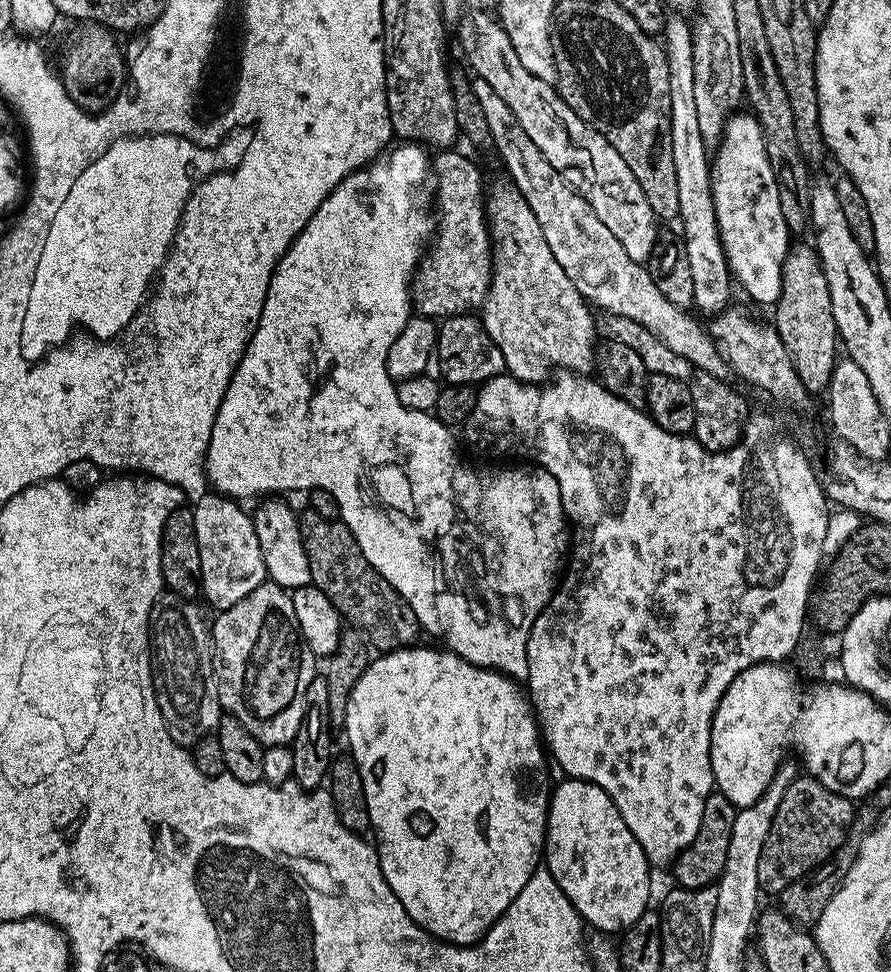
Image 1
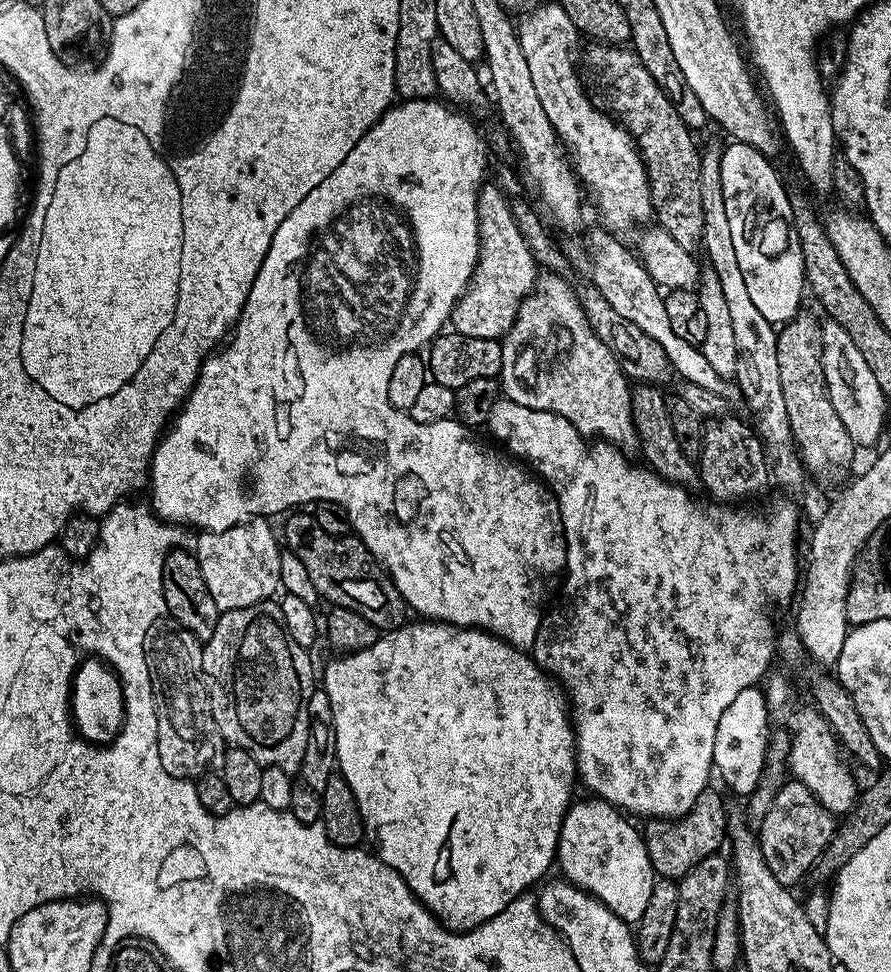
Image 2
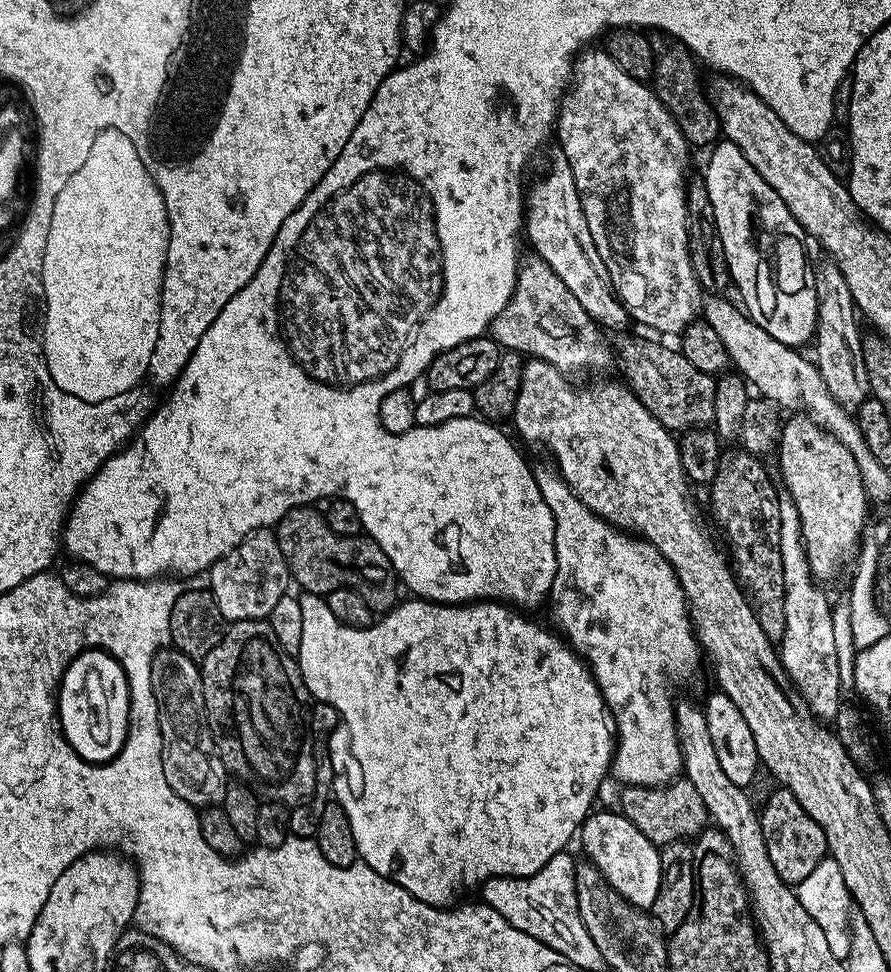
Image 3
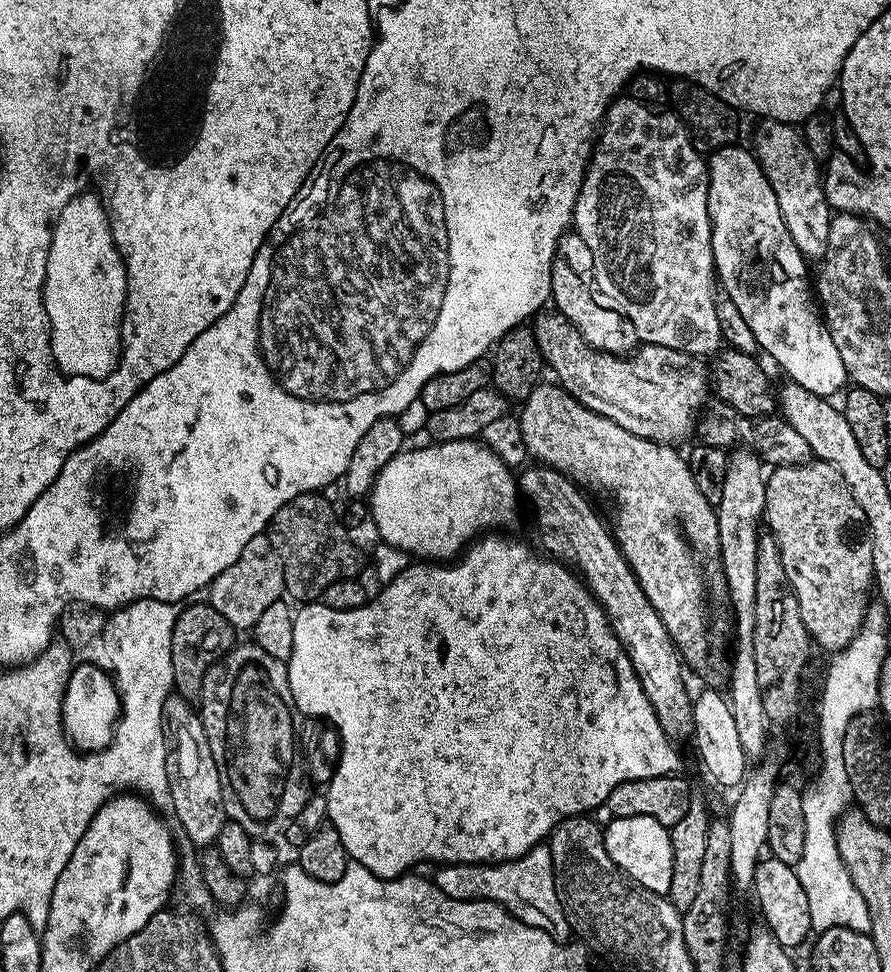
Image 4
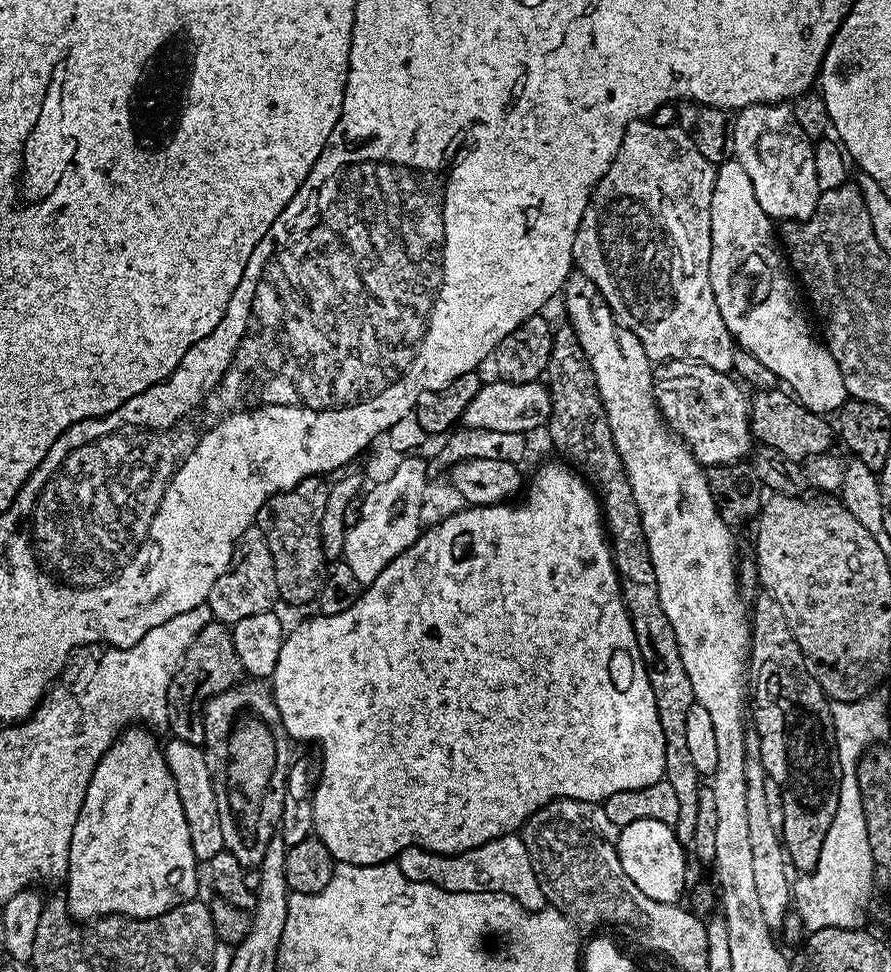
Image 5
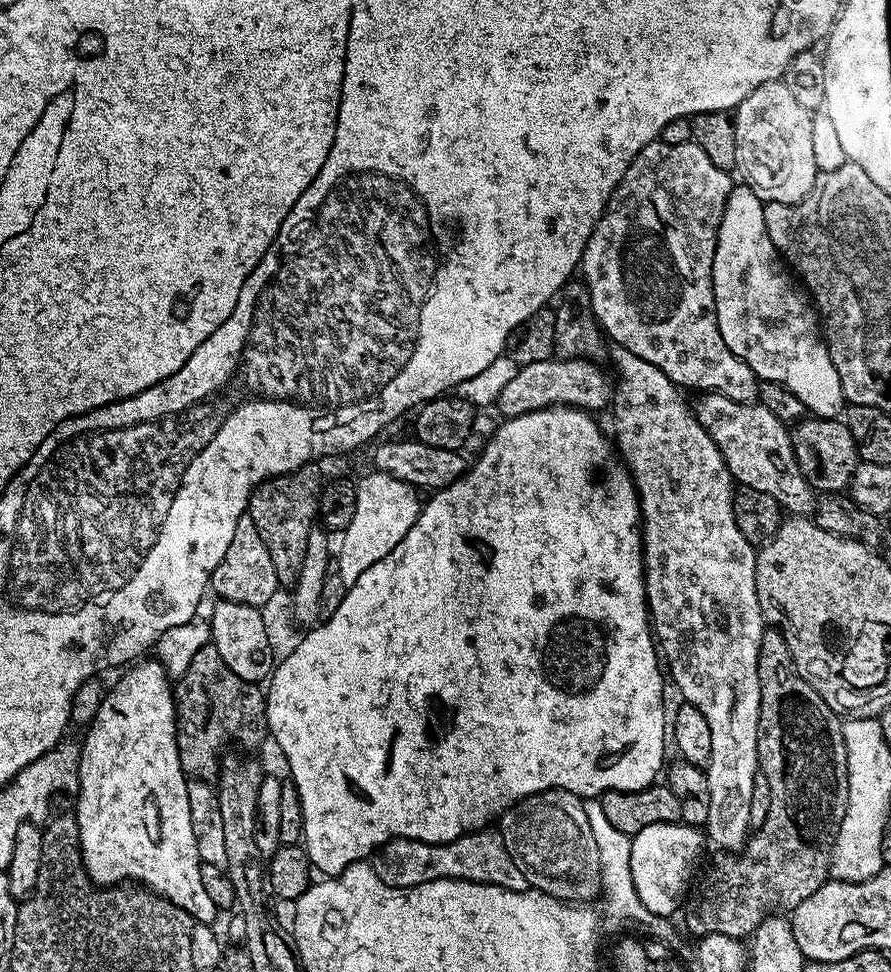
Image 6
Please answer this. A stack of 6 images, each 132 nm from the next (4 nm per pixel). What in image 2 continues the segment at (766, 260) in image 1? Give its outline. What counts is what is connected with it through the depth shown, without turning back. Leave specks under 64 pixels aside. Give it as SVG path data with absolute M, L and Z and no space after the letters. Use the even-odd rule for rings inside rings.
M735 142L729 145L728 149L720 152L720 169L726 198L726 218L730 218L730 238L734 242L734 254L738 258L742 278L746 282L746 291L750 294L754 306L758 306L762 318L766 318L774 326L783 326L801 311L803 304L800 303L803 302L804 296L806 297L802 246L792 225L789 189L784 188L783 182L780 181L780 176L772 165L775 163L758 150L754 150L754 146Z

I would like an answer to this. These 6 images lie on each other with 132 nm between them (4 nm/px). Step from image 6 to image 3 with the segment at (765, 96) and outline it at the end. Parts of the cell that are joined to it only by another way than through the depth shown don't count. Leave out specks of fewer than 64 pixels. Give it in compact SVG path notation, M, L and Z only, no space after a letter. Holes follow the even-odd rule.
M831 258L825 259L825 264L815 265L814 290L816 291L814 363L819 368L832 397L844 408L859 409L870 396L864 365L864 342L862 331L860 332L861 321L858 319L858 309L850 294L850 286L846 286L842 270L838 270L838 266Z

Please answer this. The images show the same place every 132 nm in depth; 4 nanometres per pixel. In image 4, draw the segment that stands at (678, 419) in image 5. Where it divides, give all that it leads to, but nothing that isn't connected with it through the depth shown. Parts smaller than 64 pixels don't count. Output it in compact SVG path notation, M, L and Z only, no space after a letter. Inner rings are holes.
M555 310L541 311L535 317L534 331L545 365L550 372L552 368L553 374L556 375L553 376L555 383L570 393L582 406L622 426L622 430L638 434L638 438L673 446L681 446L680 444L684 443L687 445L693 439L696 421L700 419L710 400L710 368L701 357L674 350L670 346L646 343L641 343L638 350L623 356L600 352L596 348L591 348L576 327Z

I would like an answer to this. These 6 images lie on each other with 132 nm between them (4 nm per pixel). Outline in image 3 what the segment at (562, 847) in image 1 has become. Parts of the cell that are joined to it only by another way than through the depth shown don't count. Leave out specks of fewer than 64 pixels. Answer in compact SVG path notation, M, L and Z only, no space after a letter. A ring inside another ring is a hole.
M593 811L580 825L578 844L584 847L587 859L604 875L604 881L622 894L634 907L651 909L654 898L658 898L660 885L660 848L634 826L619 811Z

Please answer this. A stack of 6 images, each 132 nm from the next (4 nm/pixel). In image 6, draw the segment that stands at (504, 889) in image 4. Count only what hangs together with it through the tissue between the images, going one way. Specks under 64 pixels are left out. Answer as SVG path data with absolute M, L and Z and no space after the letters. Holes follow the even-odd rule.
M492 826L478 832L467 832L462 838L445 844L427 844L400 836L380 845L370 863L378 878L382 878L386 886L395 888L413 888L435 880L469 880L515 892L529 891L526 874L518 870L514 858L510 858L510 850L506 850L506 842L502 842L502 834Z

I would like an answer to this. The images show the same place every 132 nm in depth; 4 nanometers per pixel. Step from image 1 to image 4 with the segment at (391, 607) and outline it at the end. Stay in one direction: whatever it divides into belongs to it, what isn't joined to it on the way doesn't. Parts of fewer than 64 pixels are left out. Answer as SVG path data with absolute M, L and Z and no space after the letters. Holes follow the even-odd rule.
M320 492L290 498L290 502L274 514L266 535L280 556L284 567L284 590L293 601L319 601L330 582L351 580L361 575L360 552L352 545L352 536L337 510L332 509L331 502Z

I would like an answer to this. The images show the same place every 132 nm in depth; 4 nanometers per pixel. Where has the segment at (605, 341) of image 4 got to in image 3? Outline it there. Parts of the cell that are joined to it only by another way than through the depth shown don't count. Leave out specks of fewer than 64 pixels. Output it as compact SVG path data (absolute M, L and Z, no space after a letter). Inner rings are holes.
M556 154L541 180L533 184L531 181L524 202L522 232L527 243L528 240L532 243L536 251L533 253L539 260L546 262L546 266L550 266L550 270L554 270L562 282L566 282L570 294L582 302L582 310L586 310L586 314L590 314L597 324L605 329L620 330L627 325L624 323L629 323L629 314L612 289L606 262L602 262L602 254L598 254L598 246L594 246L594 238L590 238L590 226L586 226L586 214L582 210L578 186L568 160L562 154Z

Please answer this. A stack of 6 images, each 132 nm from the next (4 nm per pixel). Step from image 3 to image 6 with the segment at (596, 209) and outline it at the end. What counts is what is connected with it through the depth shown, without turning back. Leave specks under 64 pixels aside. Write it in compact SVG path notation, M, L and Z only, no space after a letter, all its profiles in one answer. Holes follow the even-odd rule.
M659 138L652 140L637 154L634 162L630 162L624 177L620 179L618 186L610 194L608 205L604 208L603 214L600 215L600 221L596 223L586 242L584 256L580 260L580 268L582 273L584 272L583 283L588 285L596 323L613 345L630 350L630 354L638 354L638 358L658 366L658 370L662 370L662 374L666 374L666 378L670 378L672 383L681 389L700 388L699 390L704 392L717 392L730 400L746 404L757 399L758 377L722 342L722 334L716 325L716 307L712 297L712 255L716 249L718 213L725 201L728 200L728 193L734 187L733 177L731 175L728 177L728 175L729 173L725 169L714 166L714 162L710 162L706 150L702 150L697 144L687 142L682 145L667 145Z

